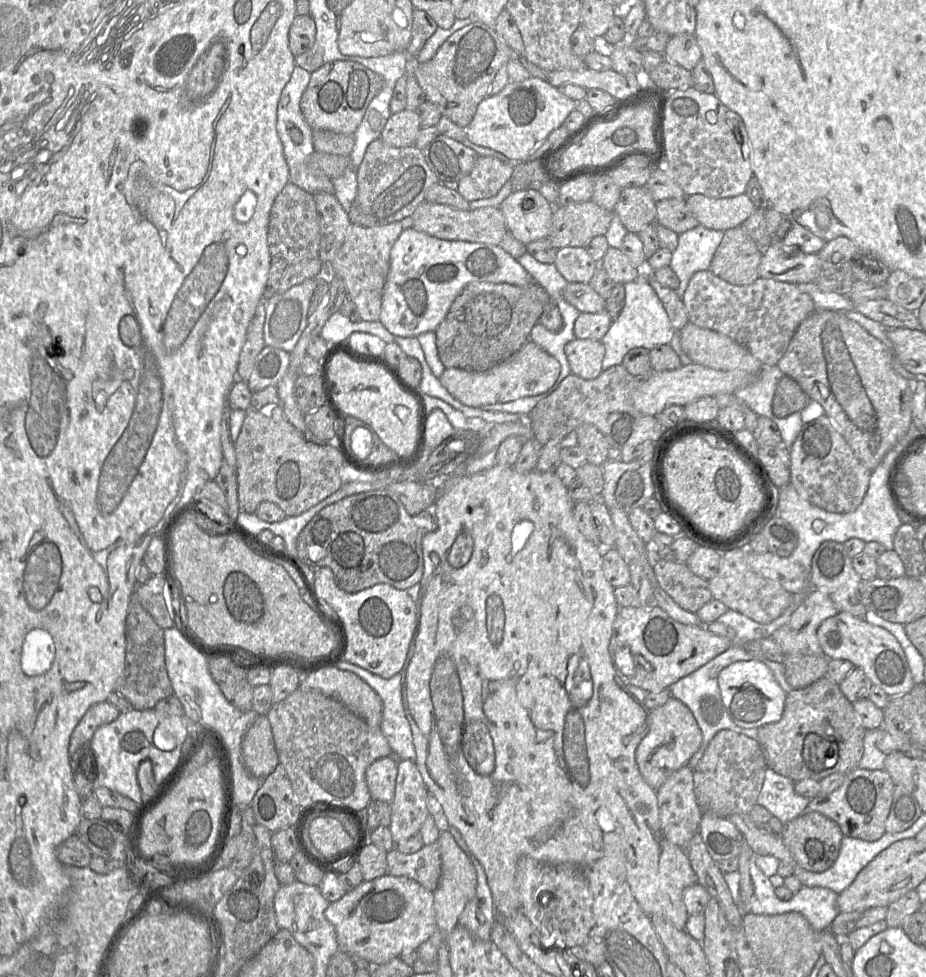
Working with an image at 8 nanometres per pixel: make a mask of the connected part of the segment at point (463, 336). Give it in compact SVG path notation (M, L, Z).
M535 281L526 286L507 283L475 282L468 284L452 303L446 317L434 331L438 356L446 369L485 372L505 361L529 341L529 335L545 309L553 303L548 293Z

